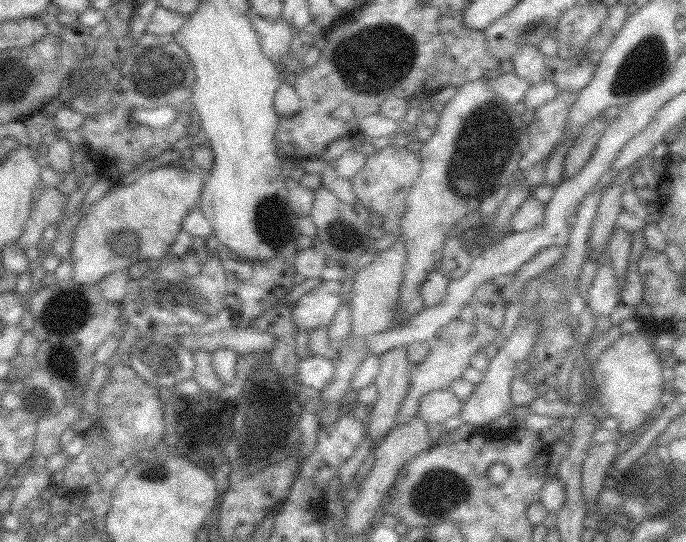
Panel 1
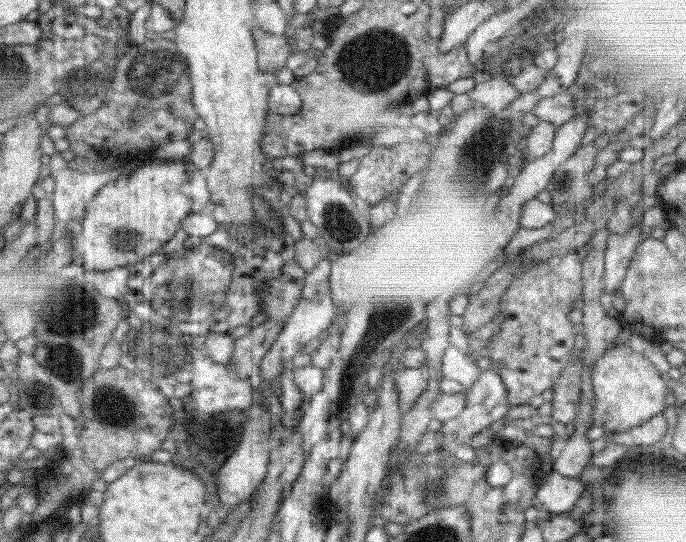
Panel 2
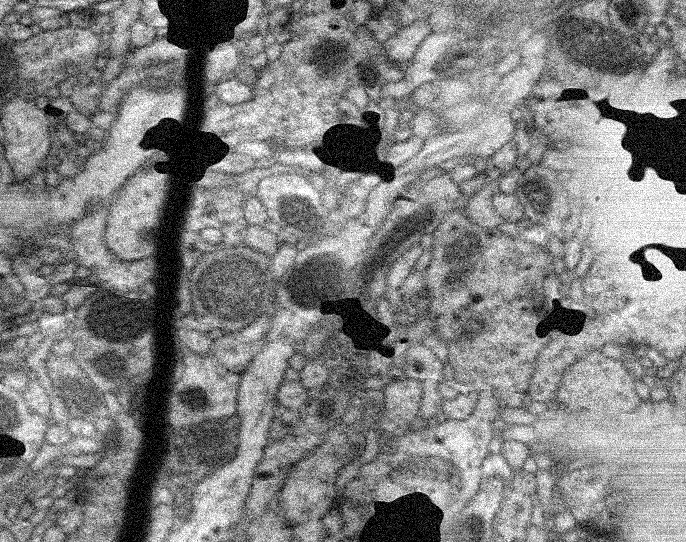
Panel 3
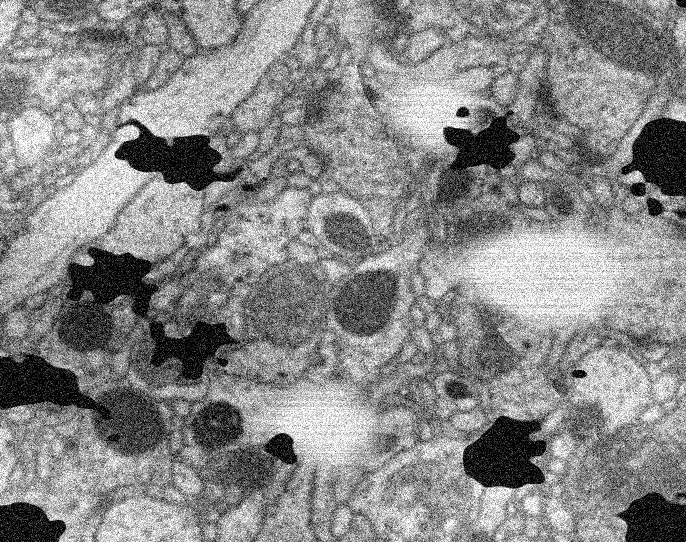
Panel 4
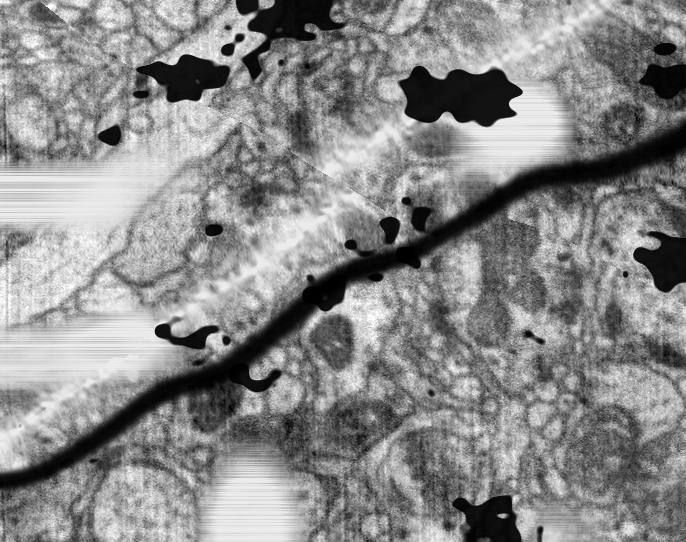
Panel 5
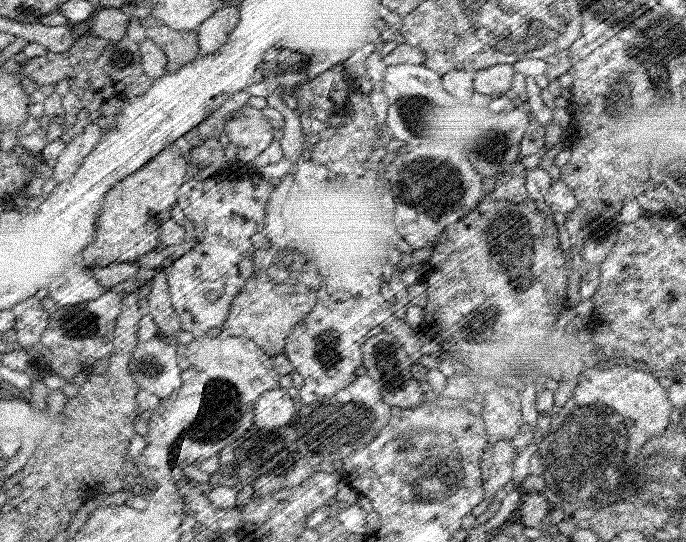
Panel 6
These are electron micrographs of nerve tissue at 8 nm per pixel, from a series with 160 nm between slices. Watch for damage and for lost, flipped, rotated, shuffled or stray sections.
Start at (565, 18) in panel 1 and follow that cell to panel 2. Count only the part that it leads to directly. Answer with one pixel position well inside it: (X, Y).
(570, 53)

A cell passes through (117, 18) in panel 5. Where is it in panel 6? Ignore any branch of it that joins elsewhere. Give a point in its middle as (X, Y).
(111, 24)

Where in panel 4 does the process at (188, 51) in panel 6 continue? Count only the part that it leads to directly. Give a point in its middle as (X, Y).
(181, 39)

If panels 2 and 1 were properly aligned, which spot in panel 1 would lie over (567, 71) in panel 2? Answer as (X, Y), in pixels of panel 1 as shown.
(567, 71)

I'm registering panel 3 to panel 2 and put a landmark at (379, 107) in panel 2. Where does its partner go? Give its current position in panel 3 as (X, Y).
(337, 102)

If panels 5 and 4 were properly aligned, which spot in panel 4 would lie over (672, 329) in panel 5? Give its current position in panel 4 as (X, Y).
(646, 325)

